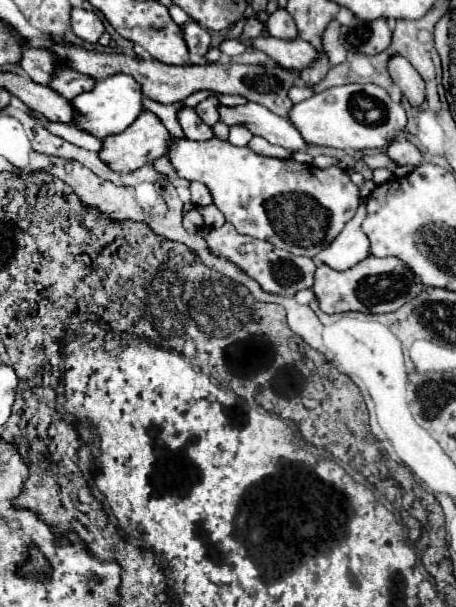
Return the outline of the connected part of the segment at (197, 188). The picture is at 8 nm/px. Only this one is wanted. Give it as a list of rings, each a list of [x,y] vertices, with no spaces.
[[[194,181],[190,185],[190,193],[192,193],[192,201],[200,203],[200,205],[210,205],[212,203],[212,197],[210,197],[210,189],[206,189],[206,185]]]

